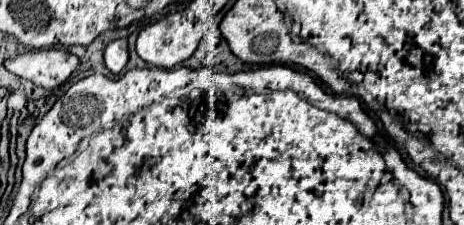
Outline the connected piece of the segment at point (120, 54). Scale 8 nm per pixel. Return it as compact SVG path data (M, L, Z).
M118 39L118 41L112 41L106 45L104 63L112 73L120 73L126 67L128 57L130 55L128 55L128 41L126 39Z

